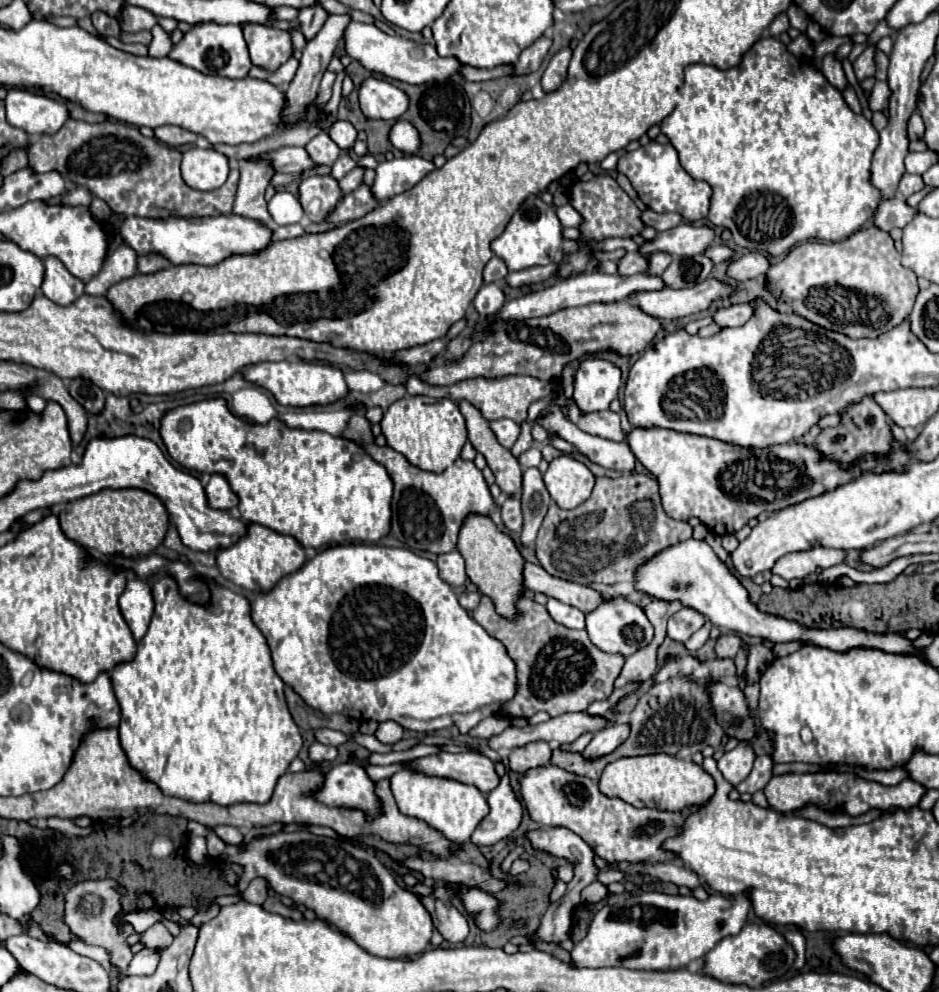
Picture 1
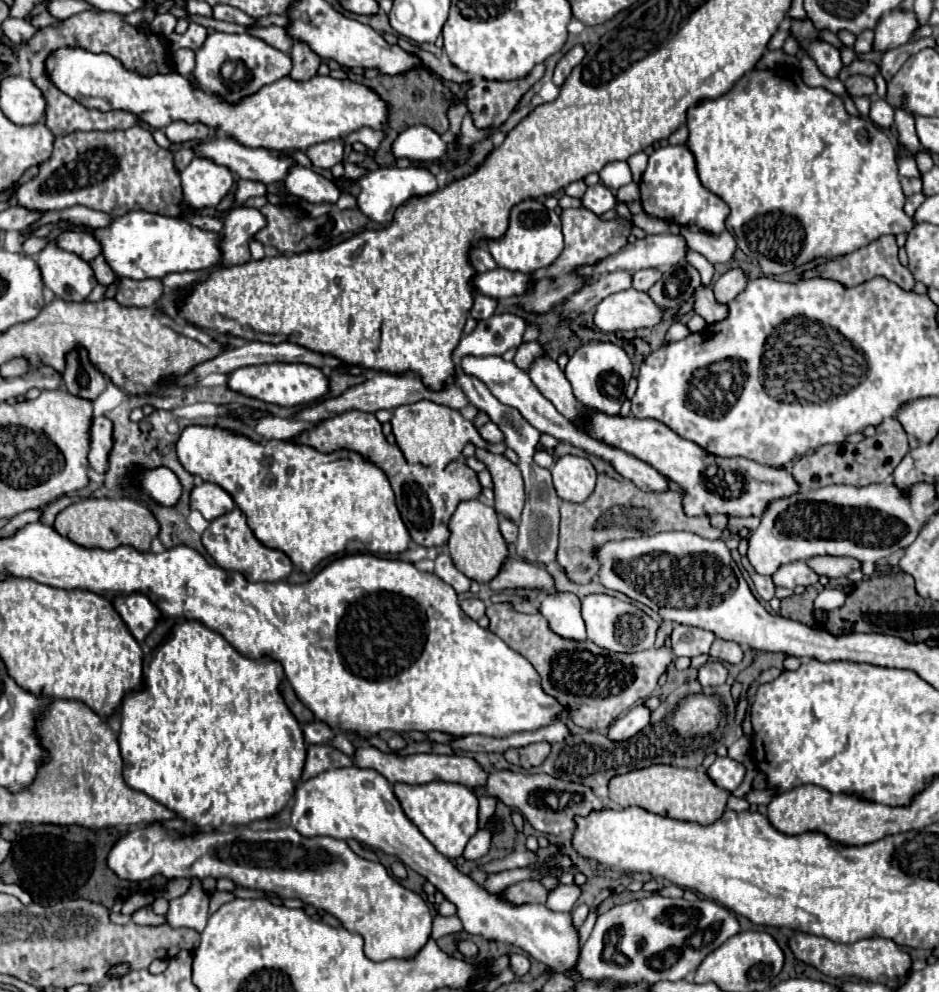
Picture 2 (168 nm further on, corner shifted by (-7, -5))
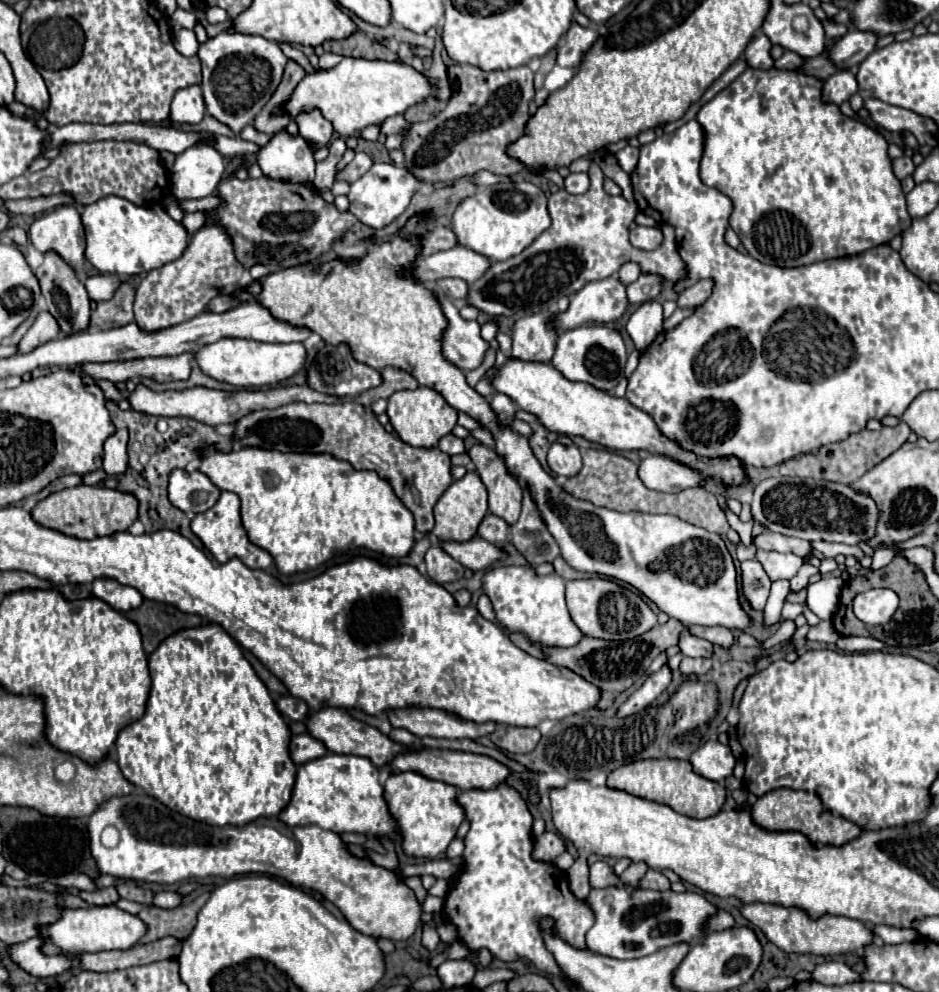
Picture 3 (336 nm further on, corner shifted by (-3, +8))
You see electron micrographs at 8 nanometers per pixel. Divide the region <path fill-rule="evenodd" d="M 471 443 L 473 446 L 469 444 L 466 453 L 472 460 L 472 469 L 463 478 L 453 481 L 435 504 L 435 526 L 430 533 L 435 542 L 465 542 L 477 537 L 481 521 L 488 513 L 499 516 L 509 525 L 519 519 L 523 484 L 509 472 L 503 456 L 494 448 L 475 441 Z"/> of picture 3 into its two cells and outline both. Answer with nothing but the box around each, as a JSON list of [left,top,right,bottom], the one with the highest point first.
[[466,442,522,525],[430,469,488,542]]

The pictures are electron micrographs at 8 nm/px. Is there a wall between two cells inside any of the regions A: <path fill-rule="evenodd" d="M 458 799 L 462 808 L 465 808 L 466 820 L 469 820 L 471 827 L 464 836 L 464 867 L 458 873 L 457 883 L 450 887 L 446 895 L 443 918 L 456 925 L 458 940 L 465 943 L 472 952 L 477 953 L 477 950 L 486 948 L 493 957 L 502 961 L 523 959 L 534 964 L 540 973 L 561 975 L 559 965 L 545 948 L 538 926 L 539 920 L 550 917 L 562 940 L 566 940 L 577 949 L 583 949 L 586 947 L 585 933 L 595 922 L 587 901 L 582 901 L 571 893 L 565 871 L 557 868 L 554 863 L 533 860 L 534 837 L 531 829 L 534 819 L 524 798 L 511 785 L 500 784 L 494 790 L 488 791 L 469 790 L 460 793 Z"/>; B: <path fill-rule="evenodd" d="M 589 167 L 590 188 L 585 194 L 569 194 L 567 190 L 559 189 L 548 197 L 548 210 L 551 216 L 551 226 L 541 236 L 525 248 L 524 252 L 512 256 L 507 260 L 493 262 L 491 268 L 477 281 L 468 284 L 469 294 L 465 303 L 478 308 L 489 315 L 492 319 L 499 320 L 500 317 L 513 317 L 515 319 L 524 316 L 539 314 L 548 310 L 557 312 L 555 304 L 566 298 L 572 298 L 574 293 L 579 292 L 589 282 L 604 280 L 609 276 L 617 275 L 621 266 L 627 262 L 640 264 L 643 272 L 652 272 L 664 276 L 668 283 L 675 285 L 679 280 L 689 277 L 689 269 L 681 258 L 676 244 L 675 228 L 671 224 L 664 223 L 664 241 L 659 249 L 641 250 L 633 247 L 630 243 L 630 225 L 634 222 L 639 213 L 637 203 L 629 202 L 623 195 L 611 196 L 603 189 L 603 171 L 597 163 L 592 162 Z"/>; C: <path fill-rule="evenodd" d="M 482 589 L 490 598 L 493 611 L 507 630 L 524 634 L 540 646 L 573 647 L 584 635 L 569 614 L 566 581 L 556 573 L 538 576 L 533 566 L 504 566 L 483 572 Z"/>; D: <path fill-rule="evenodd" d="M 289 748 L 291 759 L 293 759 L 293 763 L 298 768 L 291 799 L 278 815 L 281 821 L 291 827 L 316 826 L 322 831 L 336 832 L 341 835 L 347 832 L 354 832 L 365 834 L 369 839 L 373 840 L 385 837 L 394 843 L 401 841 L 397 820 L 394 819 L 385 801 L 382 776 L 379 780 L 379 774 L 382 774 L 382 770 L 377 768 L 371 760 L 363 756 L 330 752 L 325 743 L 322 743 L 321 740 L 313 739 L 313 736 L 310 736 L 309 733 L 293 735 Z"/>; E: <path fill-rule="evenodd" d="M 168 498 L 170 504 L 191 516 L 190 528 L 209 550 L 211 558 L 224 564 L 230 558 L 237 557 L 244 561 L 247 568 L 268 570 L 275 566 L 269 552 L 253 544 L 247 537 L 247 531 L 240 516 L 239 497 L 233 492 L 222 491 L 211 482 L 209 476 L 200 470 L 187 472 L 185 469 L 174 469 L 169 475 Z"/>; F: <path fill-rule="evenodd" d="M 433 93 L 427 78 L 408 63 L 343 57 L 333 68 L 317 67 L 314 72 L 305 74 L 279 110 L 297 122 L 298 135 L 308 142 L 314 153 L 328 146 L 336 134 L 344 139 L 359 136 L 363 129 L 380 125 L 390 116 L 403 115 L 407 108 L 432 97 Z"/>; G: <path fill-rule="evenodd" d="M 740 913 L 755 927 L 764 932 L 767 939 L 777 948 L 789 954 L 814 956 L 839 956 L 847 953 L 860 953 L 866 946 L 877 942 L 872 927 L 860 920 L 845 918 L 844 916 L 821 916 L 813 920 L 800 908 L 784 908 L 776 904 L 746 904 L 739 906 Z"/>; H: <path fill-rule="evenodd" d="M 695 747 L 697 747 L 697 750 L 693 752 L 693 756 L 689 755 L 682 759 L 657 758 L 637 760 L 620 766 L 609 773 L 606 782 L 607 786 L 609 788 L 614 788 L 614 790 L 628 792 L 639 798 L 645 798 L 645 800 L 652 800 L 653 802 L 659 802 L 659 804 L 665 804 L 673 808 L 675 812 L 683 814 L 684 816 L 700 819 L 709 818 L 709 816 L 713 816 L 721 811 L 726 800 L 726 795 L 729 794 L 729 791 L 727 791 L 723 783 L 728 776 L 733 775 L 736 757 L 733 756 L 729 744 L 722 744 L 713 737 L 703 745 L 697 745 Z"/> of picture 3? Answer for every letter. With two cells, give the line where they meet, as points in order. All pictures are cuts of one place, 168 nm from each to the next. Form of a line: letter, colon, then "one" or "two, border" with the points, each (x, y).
A: one
B: one
C: one
D: two, border (330, 753), (301, 763), (298, 766)
E: two, border (222, 491), (210, 507), (191, 516)
F: two, border (293, 118), (301, 112), (308, 112), (315, 108), (332, 125), (335, 134)
G: one
H: two, border (688, 756), (689, 762), (695, 771), (722, 784)

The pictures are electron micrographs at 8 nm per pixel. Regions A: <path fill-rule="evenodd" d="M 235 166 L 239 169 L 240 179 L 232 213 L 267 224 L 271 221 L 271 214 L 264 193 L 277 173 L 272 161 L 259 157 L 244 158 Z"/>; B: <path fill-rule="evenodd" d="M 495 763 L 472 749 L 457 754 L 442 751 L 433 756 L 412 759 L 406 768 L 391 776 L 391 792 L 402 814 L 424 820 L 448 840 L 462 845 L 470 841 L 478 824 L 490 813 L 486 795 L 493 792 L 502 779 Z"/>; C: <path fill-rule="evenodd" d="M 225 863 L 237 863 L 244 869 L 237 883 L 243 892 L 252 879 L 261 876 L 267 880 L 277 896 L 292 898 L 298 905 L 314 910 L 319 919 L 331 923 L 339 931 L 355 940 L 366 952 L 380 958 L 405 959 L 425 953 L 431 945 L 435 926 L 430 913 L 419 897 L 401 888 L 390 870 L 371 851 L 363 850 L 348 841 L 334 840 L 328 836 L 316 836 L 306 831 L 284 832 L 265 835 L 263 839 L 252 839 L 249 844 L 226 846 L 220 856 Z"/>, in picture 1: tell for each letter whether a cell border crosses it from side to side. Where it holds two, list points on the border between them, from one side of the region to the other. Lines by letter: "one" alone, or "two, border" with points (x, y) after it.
A: one
B: two, border (407, 766), (417, 771), (449, 777), (466, 784), (475, 785), (485, 795)
C: one

